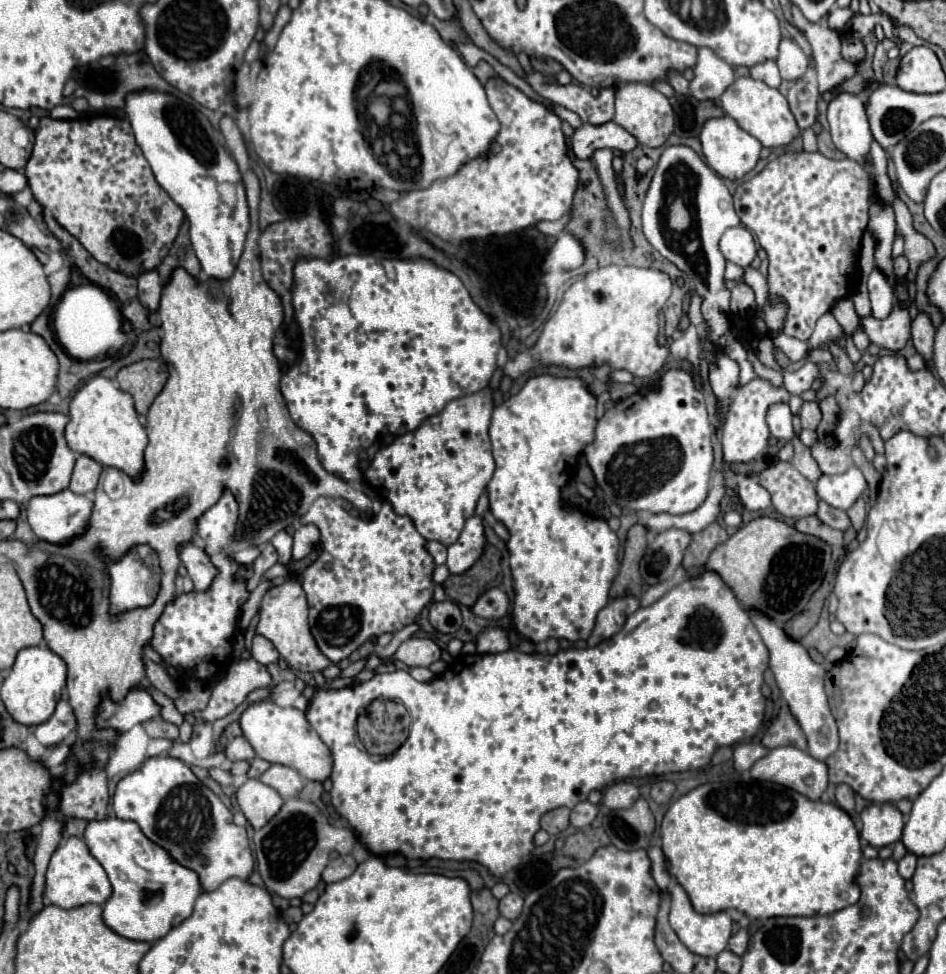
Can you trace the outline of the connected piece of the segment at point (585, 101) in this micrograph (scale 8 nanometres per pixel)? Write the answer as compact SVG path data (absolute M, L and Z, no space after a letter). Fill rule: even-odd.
M539 72L527 76L527 82L537 94L573 110L587 124L601 126L613 120L613 88L603 88L599 96L593 96L577 84L559 86L551 78L541 76Z

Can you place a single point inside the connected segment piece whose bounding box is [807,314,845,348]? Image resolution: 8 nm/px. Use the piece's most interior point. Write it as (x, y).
(827, 328)

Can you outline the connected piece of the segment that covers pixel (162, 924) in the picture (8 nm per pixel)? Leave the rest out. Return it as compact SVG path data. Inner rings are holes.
M119 818L89 822L85 844L93 858L103 866L113 886L111 898L103 904L103 922L113 932L137 942L157 942L189 918L193 904L201 894L197 874L173 862L159 846L153 846L135 822Z

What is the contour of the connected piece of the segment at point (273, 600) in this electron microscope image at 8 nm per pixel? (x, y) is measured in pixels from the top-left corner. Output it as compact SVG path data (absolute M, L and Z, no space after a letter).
M297 580L285 582L281 586L273 586L267 590L261 602L261 616L259 624L255 628L257 634L265 636L267 640L273 642L281 658L293 668L301 672L321 672L325 670L331 662L317 650L317 644L313 642L309 624L307 624L307 598L305 592L301 590L301 584Z

